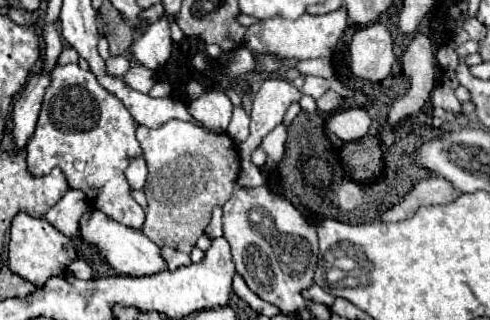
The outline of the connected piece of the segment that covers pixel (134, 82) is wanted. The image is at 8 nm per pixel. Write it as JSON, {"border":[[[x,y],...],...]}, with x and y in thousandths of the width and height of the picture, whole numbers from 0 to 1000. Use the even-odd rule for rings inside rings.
{"border":[[[263,181],[263,188],[267,188],[267,219],[259,225],[255,256],[259,256],[271,281],[300,294],[300,288],[308,281],[308,269],[316,263],[316,225],[292,219],[292,206],[284,206],[271,181]]]}

